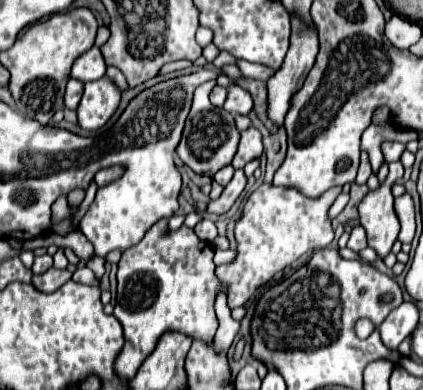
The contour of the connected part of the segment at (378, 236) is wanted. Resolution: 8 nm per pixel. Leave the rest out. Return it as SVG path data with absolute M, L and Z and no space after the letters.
M392 162L388 178L380 184L380 188L370 190L358 206L360 224L368 234L368 246L372 246L380 258L384 258L390 252L394 240L398 238L400 224L398 216L394 214L392 186L402 178L402 174L402 164Z

